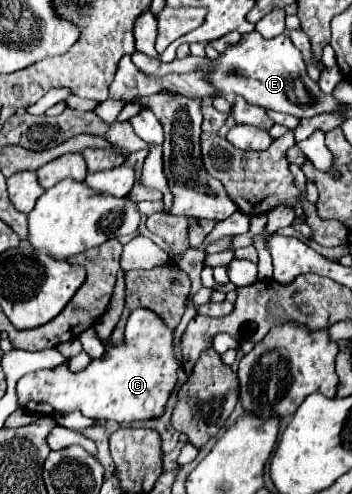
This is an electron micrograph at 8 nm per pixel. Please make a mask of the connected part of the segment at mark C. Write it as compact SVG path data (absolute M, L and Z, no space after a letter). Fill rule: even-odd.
M134 309L126 323L122 343L112 345L102 359L92 361L84 371L70 373L68 365L42 369L18 379L16 393L22 409L40 415L60 415L62 411L80 409L82 415L96 421L132 423L156 419L178 383L182 361L176 351L174 329L170 329L154 311Z

